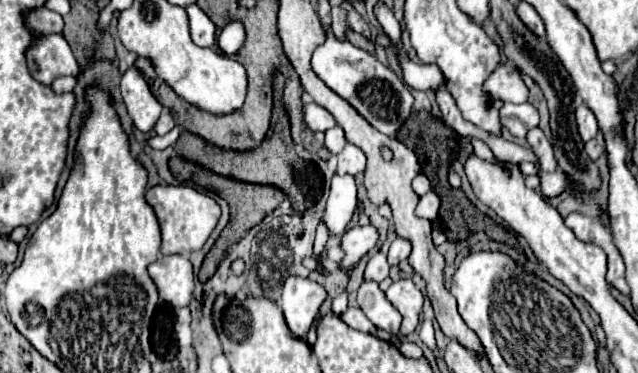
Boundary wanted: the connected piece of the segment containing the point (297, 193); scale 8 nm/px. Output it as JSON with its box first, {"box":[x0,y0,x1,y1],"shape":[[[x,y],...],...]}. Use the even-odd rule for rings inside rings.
{"box":[176,71,324,211],"shape":[[[280,71],[274,73],[274,119],[270,125],[270,131],[266,135],[266,139],[262,141],[262,145],[254,151],[224,151],[218,149],[210,143],[206,143],[204,139],[200,139],[198,135],[190,133],[190,131],[182,131],[178,141],[176,141],[176,153],[188,161],[194,161],[218,175],[224,177],[232,177],[236,181],[244,181],[244,183],[256,183],[256,185],[272,185],[278,187],[280,191],[286,193],[286,197],[292,203],[294,211],[304,211],[312,205],[318,203],[318,199],[322,197],[322,189],[324,189],[324,177],[320,173],[320,169],[314,163],[306,163],[302,161],[294,151],[292,151],[292,141],[290,141],[290,123],[288,123],[288,115],[284,115],[284,105],[282,105],[282,89],[284,89],[284,75]]]}

